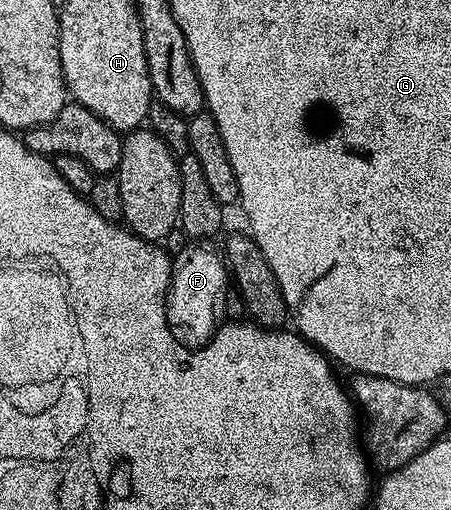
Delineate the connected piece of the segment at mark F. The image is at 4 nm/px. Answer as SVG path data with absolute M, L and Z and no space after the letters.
M186 247L176 254L172 267L173 278L169 280L169 298L165 301L169 330L186 349L200 349L212 341L219 328L217 316L222 316L225 293L231 285L229 270L220 252L212 253L209 249L192 247Z

